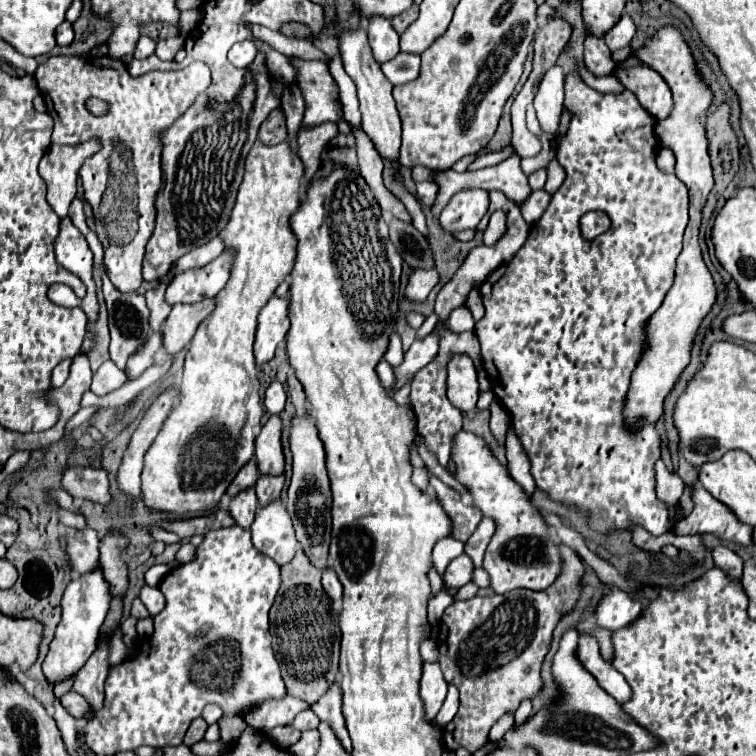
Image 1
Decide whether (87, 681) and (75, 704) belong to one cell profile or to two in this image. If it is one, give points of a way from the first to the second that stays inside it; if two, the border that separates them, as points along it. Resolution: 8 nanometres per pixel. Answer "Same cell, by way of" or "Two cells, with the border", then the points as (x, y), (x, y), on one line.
Two cells, with the border (72, 689), (78, 692), (78, 694), (81, 694), (91, 704), (91, 712), (85, 715), (84, 721)

